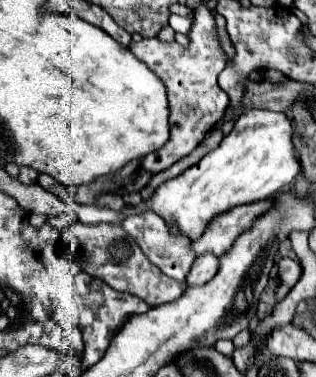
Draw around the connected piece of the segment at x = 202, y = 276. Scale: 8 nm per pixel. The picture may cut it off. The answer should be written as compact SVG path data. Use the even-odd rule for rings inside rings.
M211 253L199 255L195 259L195 265L191 265L191 273L187 275L187 287L195 287L195 285L205 285L207 281L211 281L211 277L215 277L219 269L219 259Z

